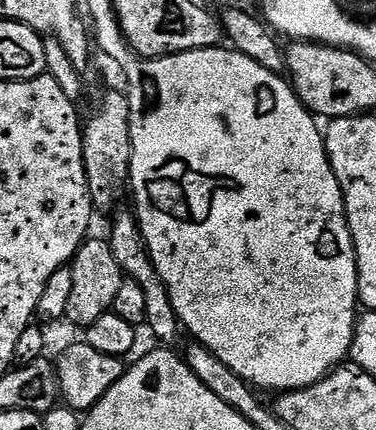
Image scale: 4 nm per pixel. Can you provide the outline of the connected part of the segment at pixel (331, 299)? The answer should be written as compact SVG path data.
M188 50L182 54L166 54L164 58L151 58L150 61L153 66L139 72L133 82L133 106L129 109L131 164L128 185L131 190L133 186L132 205L141 225L145 247L171 296L177 321L186 331L193 333L190 335L196 341L215 352L231 372L254 388L284 392L317 382L348 359L353 325L359 313L357 253L345 219L343 194L325 151L325 135L322 127L317 127L318 119L298 100L292 85L282 75L255 64L255 60L243 56L238 50Z

